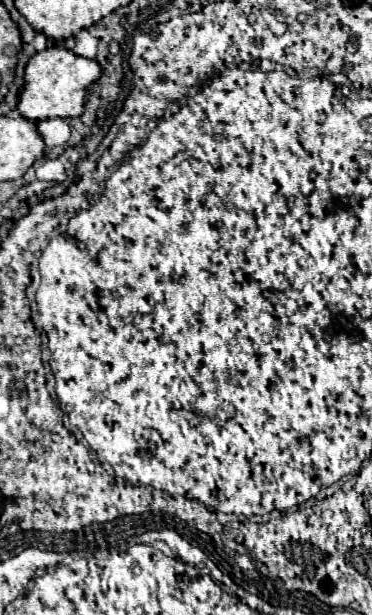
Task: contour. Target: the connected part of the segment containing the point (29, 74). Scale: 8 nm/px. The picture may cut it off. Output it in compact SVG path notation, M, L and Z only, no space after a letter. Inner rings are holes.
M46 48L28 60L24 70L24 88L18 96L16 110L20 116L32 122L48 120L48 118L76 118L84 110L86 88L94 80L100 78L100 66L96 60L88 60L72 54L66 48Z

